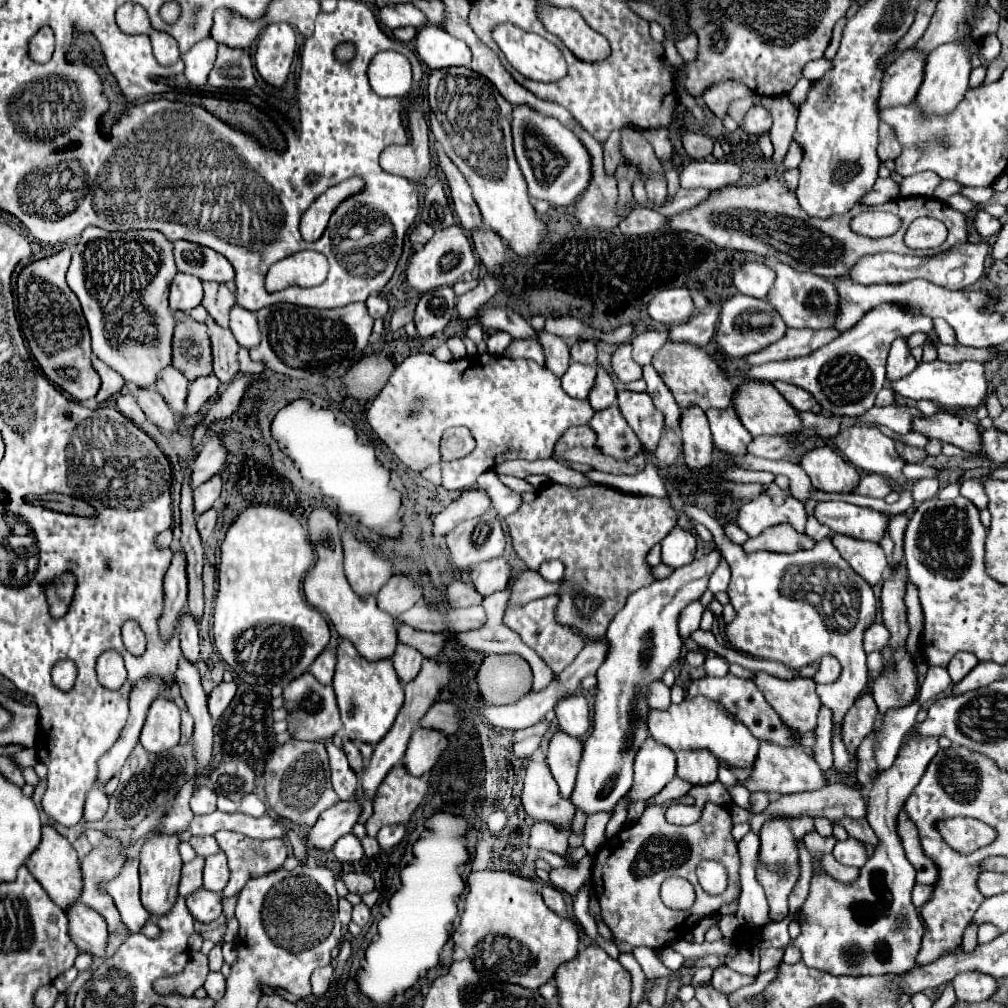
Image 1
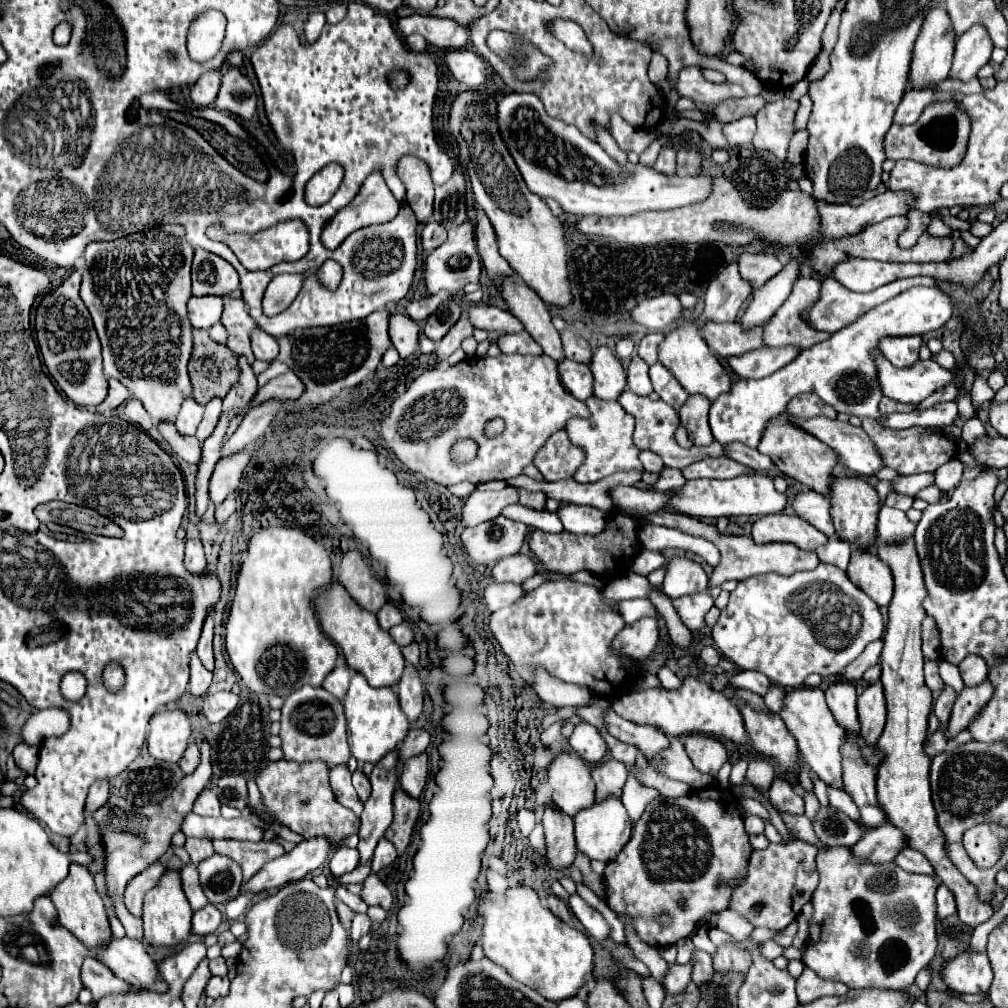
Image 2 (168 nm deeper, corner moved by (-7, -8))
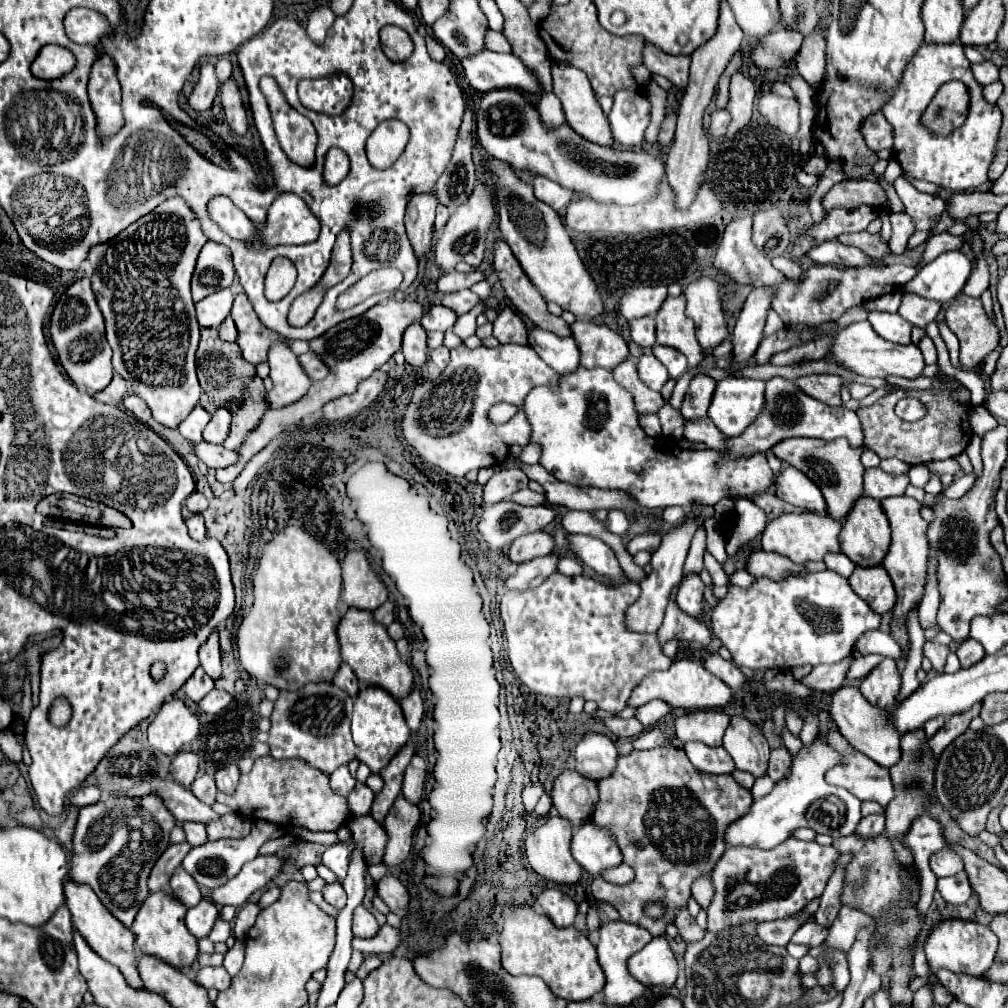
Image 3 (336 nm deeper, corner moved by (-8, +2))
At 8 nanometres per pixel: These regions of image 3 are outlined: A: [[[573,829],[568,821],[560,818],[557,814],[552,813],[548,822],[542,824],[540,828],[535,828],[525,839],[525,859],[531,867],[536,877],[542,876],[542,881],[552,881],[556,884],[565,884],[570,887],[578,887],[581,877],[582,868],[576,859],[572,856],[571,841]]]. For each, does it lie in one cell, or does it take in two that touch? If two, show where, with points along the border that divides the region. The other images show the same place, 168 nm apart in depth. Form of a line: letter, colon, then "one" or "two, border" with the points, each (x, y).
A: one

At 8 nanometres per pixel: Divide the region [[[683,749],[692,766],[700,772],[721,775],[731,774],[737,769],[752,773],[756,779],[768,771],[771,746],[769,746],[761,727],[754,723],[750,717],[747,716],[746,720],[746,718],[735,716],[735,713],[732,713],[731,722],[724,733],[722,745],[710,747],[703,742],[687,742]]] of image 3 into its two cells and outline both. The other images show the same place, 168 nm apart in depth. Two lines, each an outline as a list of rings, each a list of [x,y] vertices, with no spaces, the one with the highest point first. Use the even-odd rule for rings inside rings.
[[[732,713],[721,746],[730,754],[735,769],[750,772],[755,779],[768,771],[771,746],[761,727],[750,717],[746,720]]]
[[[687,742],[683,749],[692,766],[700,772],[721,775],[735,770],[734,761],[721,745],[710,747],[703,742]]]

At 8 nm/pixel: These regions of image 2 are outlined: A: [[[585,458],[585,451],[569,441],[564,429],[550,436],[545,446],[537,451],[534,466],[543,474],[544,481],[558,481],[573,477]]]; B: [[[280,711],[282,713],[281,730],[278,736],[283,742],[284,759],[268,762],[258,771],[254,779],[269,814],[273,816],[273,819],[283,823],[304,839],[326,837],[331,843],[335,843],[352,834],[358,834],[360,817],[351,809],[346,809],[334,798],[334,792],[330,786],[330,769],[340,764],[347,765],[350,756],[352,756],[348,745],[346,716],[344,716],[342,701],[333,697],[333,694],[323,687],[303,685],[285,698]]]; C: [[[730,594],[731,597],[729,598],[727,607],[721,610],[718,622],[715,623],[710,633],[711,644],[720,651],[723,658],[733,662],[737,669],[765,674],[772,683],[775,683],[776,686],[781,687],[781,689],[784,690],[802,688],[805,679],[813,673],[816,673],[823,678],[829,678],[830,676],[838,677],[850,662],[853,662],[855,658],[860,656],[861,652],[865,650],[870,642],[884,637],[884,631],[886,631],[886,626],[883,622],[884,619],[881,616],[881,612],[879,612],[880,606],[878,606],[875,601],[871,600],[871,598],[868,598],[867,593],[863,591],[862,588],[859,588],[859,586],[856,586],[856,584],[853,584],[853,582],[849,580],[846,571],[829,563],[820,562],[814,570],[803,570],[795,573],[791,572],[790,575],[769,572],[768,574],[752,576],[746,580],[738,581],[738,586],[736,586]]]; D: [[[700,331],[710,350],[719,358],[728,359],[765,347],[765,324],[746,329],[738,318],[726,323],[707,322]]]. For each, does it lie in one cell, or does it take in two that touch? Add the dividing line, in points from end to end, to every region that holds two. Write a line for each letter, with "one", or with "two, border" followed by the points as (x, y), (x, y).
A: one
B: two, border (284, 759), (301, 762), (322, 760), (330, 768)
C: one
D: one

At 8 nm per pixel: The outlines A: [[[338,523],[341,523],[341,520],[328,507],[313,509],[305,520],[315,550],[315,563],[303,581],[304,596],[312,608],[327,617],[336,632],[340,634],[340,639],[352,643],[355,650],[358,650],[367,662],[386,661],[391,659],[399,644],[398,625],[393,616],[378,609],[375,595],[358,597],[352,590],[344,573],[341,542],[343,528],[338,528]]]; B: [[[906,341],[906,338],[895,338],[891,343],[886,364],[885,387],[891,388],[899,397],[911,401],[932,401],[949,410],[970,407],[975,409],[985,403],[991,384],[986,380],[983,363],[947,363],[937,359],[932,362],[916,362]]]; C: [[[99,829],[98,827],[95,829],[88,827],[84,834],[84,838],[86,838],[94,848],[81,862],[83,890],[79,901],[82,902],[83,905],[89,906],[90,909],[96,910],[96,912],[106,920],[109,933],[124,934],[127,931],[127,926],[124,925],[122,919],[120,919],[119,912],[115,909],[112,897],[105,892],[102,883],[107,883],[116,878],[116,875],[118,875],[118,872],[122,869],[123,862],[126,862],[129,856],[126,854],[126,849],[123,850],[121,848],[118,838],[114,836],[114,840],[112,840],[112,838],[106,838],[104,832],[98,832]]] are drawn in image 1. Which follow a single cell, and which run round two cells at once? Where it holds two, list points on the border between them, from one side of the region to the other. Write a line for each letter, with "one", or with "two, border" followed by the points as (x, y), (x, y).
A: one
B: two, border (918, 362), (902, 377), (887, 379)
C: one

